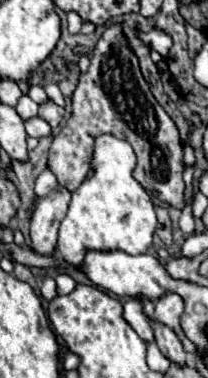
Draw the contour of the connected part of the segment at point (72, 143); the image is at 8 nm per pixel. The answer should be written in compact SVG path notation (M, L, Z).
M121 22L109 24L97 40L91 66L79 76L71 100L71 116L61 132L53 136L49 148L49 170L57 176L59 186L65 186L69 192L77 190L87 178L93 140L99 134L113 134L133 146L137 154L137 168L133 176L143 184L143 188L161 202L183 208L183 144L175 122L153 98L149 84L141 74L139 58L131 50Z

